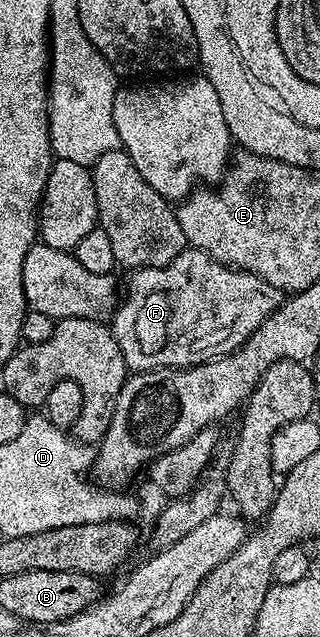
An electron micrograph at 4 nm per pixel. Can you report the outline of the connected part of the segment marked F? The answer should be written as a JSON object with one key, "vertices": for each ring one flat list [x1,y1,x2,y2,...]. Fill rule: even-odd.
{"vertices":[[192,246,179,253,177,259,171,261,170,264,161,268,133,270,130,271,128,278,131,279,127,282,127,290,125,286,121,294,121,301,113,317,110,319,109,325,111,327,111,333,114,334,119,342,121,356,125,356,125,364,127,365,128,371,131,372,162,370,164,368,186,370,188,366,199,366,203,362,212,362,215,358,222,358,223,355,231,353,231,351,240,346,285,301,284,291,275,289,273,284,261,280,257,275,249,273,248,270,238,270,235,267,226,266,223,262,218,262,214,258,211,258,205,251]]}

